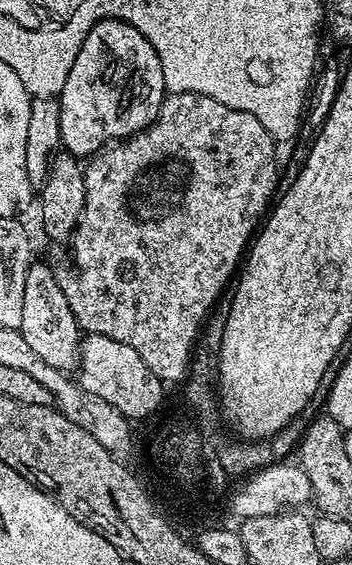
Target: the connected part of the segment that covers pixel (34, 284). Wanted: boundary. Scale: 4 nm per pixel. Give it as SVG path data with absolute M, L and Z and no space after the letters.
M46 268L43 272L31 270L28 278L24 278L24 306L18 331L24 334L28 346L32 346L32 351L40 354L48 366L70 370L77 365L80 329L72 314L72 306L68 306L68 298L64 298L55 269Z

